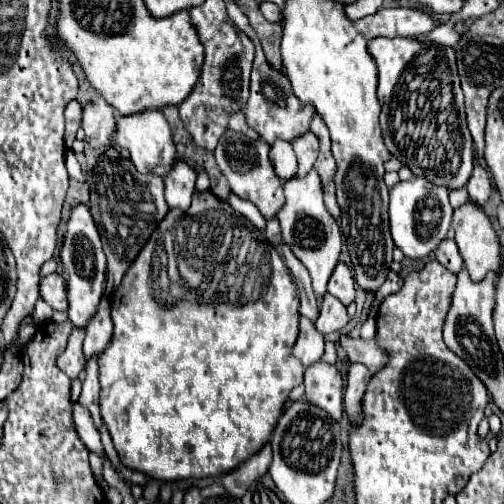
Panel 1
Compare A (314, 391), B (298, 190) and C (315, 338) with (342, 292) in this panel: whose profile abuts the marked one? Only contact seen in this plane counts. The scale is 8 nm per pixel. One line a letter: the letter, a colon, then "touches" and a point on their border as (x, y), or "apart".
A: apart
B: touches (330, 276)
C: apart

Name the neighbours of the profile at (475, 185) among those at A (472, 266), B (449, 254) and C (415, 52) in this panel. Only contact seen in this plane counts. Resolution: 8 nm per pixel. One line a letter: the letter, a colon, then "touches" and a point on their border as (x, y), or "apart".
A: touches (476, 204)
B: apart
C: touches (470, 176)

